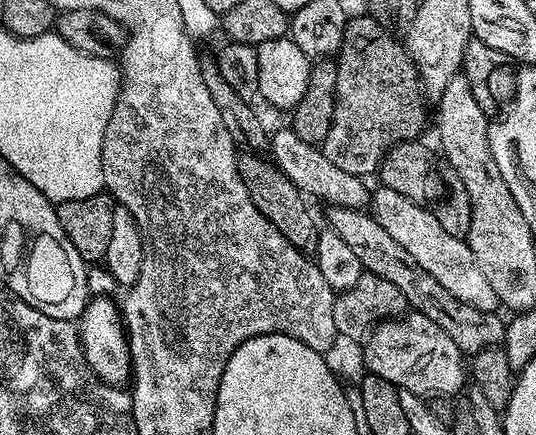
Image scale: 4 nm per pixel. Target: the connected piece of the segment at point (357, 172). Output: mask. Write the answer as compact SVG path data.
M350 16L345 23L341 52L336 54L337 82L335 83L335 115L331 131L319 148L339 167L351 175L365 179L368 173L376 174L381 168L385 152L401 141L411 141L422 136L425 129L425 105L427 98L421 87L421 76L409 50L385 26L364 21L361 17Z

